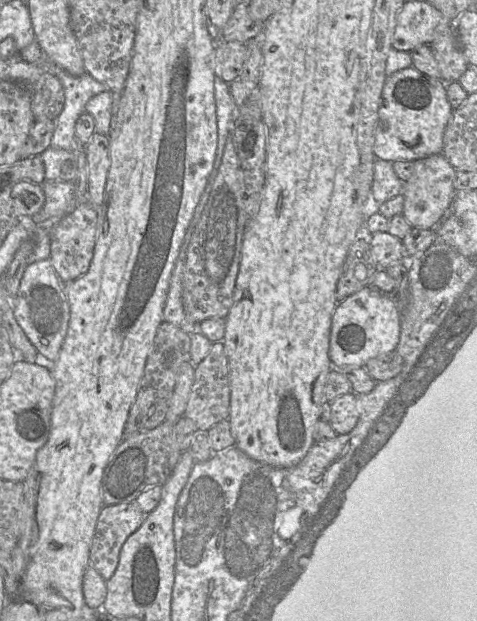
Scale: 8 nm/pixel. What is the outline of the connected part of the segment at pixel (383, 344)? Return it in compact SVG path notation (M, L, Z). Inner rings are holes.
M364 287L348 296L332 315L329 359L332 368L364 367L377 356L395 351L400 338L400 313L394 300Z

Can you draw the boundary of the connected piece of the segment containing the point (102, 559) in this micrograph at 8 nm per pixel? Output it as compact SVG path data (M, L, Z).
M135 503L103 506L90 548L90 566L105 581L109 580L118 565L121 548L127 538L144 522L147 514Z

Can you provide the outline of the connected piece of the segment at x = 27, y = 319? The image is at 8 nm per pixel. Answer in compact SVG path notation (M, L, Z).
M49 259L27 265L13 299L13 313L37 353L55 362L67 334L70 312L65 290Z

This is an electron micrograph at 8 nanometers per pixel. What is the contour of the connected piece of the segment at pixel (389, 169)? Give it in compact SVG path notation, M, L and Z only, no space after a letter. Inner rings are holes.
M375 159L372 197L377 205L388 201L402 192L404 183L393 168L393 162Z

